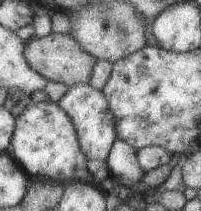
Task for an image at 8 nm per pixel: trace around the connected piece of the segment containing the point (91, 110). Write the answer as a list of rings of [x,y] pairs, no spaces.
[[[88,83],[77,84],[71,86],[56,104],[69,116],[76,131],[79,147],[86,159],[105,161],[112,143],[117,139],[114,119],[101,91],[93,89]]]

